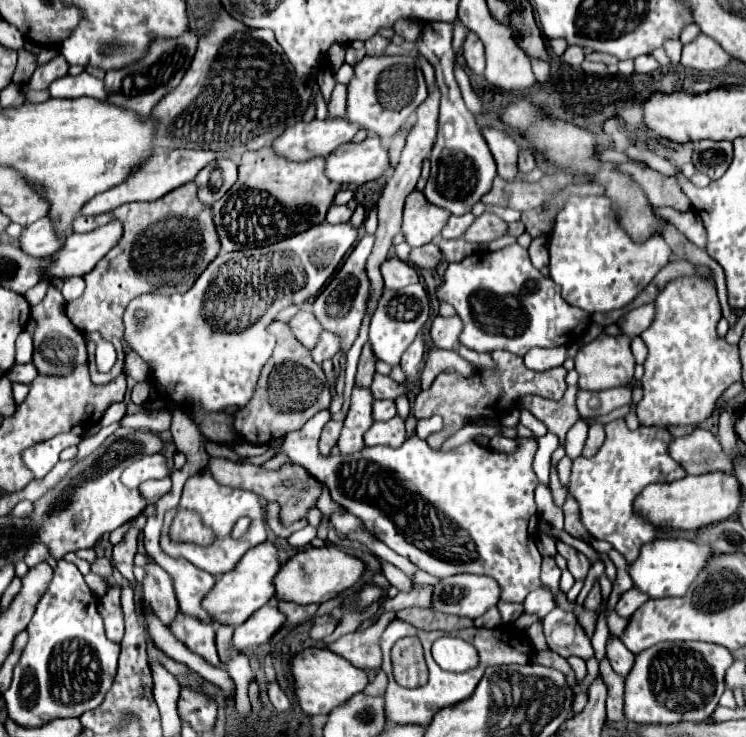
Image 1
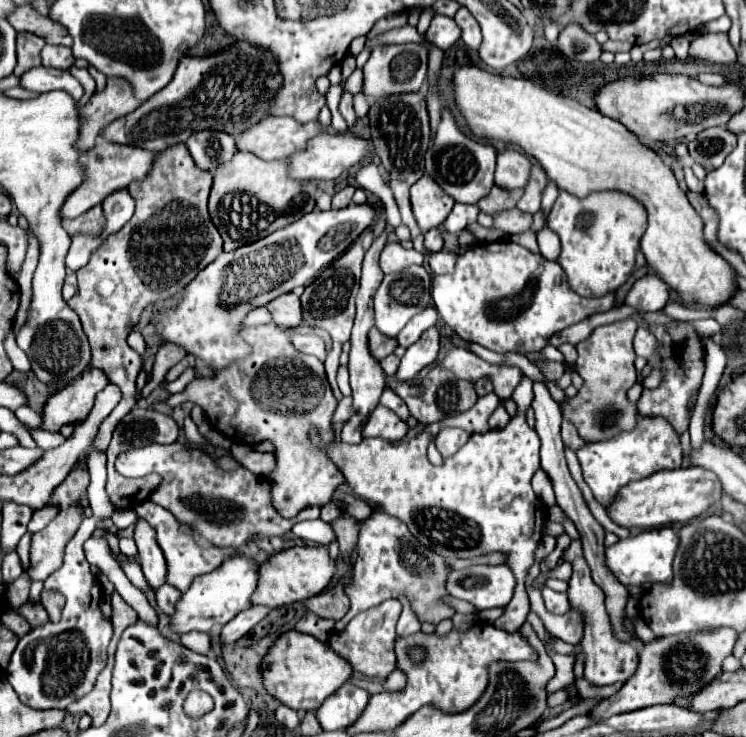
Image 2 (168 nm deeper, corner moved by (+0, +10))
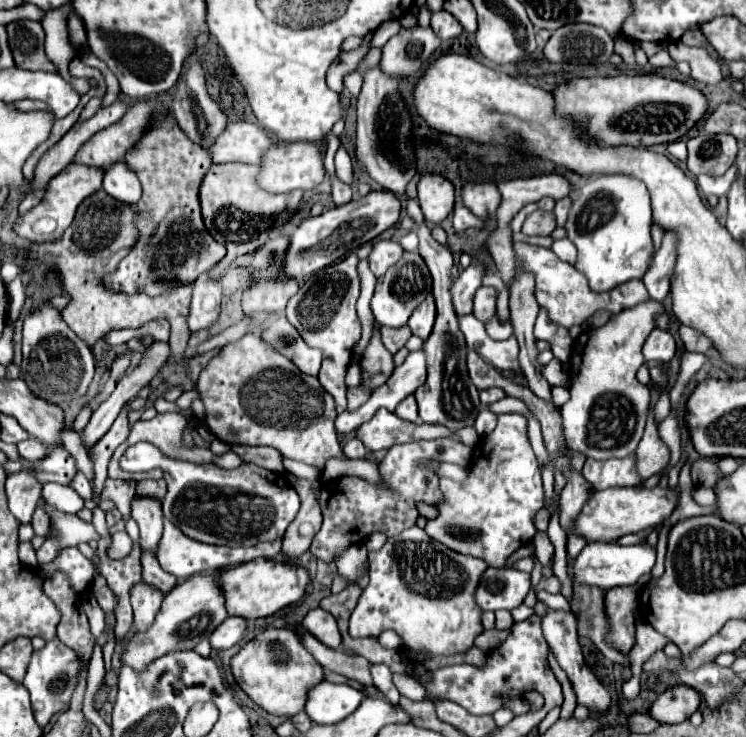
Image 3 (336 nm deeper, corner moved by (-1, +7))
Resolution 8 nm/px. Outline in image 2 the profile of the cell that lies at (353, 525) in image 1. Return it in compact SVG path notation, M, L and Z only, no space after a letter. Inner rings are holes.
M373 512L369 518L357 522L357 526L359 558L353 564L351 580L345 586L351 608L341 620L335 622L335 630L343 630L347 622L359 612L369 610L387 598L397 598L399 594L405 594L409 598L411 608L419 620L439 624L443 618L453 616L453 610L441 602L441 598L447 594L445 578L449 574L443 558L437 558L437 554L433 554L431 550L423 550L423 546L417 546L417 542L409 538L409 530L405 530L405 524L397 522L397 518L389 518L387 514Z

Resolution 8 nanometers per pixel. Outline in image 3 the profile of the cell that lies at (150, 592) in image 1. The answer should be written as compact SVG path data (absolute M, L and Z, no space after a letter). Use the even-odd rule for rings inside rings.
M134 497L132 517L140 527L140 547L156 553L162 537L162 505L154 497Z

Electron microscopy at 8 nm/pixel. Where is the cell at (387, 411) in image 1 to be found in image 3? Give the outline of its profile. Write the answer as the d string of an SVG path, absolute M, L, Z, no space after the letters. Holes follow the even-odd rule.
M414 395L406 397L406 399L398 405L396 415L402 417L402 419L406 419L406 421L418 421L418 405L416 405Z

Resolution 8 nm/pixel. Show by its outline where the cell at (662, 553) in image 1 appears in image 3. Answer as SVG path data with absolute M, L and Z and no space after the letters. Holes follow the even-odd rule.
M588 543L572 561L574 583L594 585L600 589L610 589L616 585L634 585L640 575L650 573L656 561L656 551L650 545L632 545L622 547L618 543Z

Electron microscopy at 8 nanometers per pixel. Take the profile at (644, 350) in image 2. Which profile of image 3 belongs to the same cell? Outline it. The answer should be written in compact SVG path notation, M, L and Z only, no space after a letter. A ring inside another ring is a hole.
M654 329L646 343L644 343L644 359L646 361L662 361L668 363L676 353L676 341L672 337L672 333L662 331L662 329Z

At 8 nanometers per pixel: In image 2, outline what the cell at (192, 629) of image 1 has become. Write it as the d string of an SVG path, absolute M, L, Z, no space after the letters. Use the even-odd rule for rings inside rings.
M167 584L167 586L161 586L161 590L155 590L155 598L157 598L157 606L167 616L173 616L175 614L175 604L181 600L181 592Z

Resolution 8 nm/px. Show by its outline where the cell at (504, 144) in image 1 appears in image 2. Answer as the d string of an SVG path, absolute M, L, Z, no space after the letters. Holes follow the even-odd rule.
M499 150L495 184L503 188L525 188L529 180L529 170L531 170L531 162L523 152Z

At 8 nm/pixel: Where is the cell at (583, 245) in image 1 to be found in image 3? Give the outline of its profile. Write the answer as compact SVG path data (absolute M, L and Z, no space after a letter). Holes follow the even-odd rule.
M618 173L588 179L588 183L574 195L566 231L568 239L578 249L574 267L586 275L590 289L610 291L620 283L644 277L654 255L650 223L650 193L642 181Z

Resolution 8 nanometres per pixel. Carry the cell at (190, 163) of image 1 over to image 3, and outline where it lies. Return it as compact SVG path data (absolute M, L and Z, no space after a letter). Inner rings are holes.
M68 165L66 169L62 169L62 173L58 173L44 191L42 201L32 207L30 211L26 211L24 215L20 215L12 229L18 237L28 239L32 243L46 243L46 241L58 241L66 227L72 223L74 213L78 209L78 205L82 203L82 199L86 199L88 193L94 193L102 187L102 171L94 169L94 167L86 167L86 165Z

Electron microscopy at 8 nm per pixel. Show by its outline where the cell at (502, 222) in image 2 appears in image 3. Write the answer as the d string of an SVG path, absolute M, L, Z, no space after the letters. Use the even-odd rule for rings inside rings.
M538 209L538 211L534 211L532 215L526 217L524 227L522 227L522 233L548 237L554 229L556 229L556 217L554 217L554 213L548 213L548 211Z

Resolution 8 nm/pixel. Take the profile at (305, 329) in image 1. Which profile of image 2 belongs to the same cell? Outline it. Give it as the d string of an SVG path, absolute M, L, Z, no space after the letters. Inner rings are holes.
M293 292L275 298L273 302L267 304L267 308L273 316L273 322L281 328L297 328L303 324L303 308L299 296L295 296Z

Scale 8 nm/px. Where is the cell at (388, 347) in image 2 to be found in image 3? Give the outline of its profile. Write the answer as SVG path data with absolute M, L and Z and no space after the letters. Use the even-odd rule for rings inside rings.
M408 325L398 327L398 329L382 327L382 329L380 329L380 335L382 335L384 347L386 347L390 353L396 353L396 351L400 351L400 349L406 345L406 341L408 341L410 335L412 335L412 331L410 331Z

